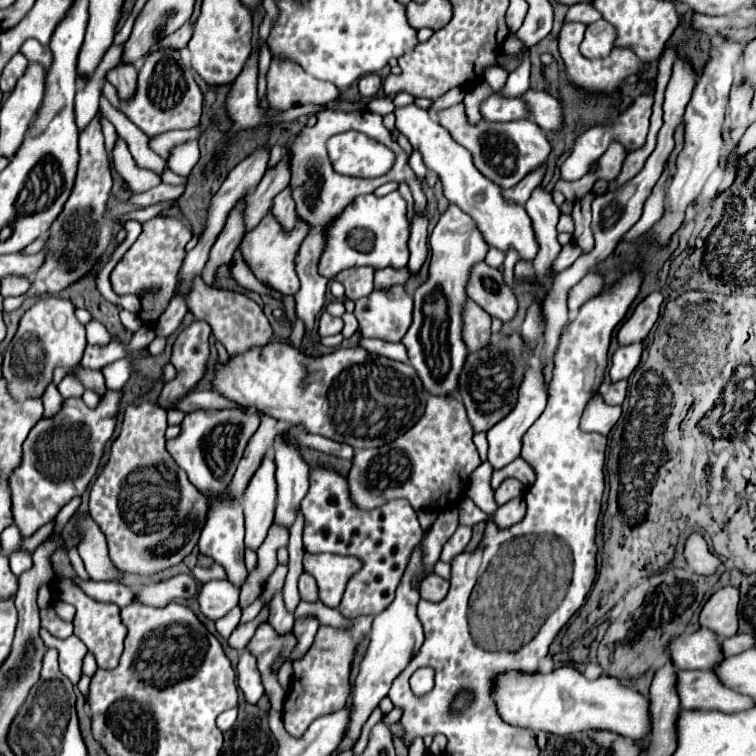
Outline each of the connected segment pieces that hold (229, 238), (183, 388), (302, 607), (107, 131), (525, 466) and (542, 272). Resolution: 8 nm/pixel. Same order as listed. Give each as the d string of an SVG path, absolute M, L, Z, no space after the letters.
M240 200L236 204L236 208L230 212L228 220L226 220L226 226L224 230L220 232L218 240L214 242L212 250L210 250L210 258L208 258L208 264L204 266L204 272L202 272L202 280L212 286L214 282L214 276L216 276L216 270L218 266L222 264L228 264L232 260L232 252L236 250L242 234L244 234L244 220L242 220L242 206L244 200Z
M194 320L188 328L184 328L178 334L170 358L170 362L176 368L176 378L164 384L164 390L158 398L162 408L170 410L172 404L202 378L210 354L208 338L210 324L204 320Z
M300 600L296 610L294 611L295 619L307 614L317 616L321 625L342 629L351 626L351 620L344 618L338 609L329 608L319 600L315 603Z
M102 118L102 130L104 130L104 138L106 138L106 150L112 152L114 150L114 144L118 140L118 134L116 134L114 126L106 118Z
M516 458L516 460L510 462L508 466L504 466L502 470L498 470L498 472L492 474L492 478L490 478L492 490L496 490L496 488L500 486L500 480L504 480L504 478L508 478L508 476L520 480L524 486L530 486L530 484L534 482L534 470L532 470L532 466L530 466L526 460Z
M542 186L534 188L532 196L526 202L526 212L532 218L532 226L536 232L536 240L540 244L540 252L534 260L534 270L540 278L540 284L548 290L550 288L550 264L560 254L560 244L556 240L556 224L560 218L558 206L552 202L552 194L546 192Z

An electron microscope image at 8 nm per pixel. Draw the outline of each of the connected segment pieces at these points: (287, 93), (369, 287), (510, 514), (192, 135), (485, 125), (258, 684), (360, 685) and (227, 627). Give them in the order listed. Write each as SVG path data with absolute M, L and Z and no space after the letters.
M274 60L270 64L266 80L268 80L268 88L266 88L268 106L278 112L310 102L326 104L340 96L334 84L316 80L296 64L284 60Z
M348 268L340 272L336 280L340 280L346 286L346 298L358 300L368 296L374 290L372 274L374 274L374 268Z
M512 498L508 504L500 506L494 514L492 514L492 522L498 528L510 528L516 522L520 522L526 514L526 504L522 498Z
M190 128L190 130L168 130L164 134L158 134L158 136L150 138L148 146L150 146L150 150L154 150L156 154L160 154L164 158L166 152L176 146L176 142L186 142L186 140L196 140L196 138L198 138L198 128Z
M456 104L452 108L436 112L438 122L452 134L452 138L462 144L466 150L470 150L474 166L494 184L498 184L502 190L516 186L528 172L534 172L536 168L542 168L548 154L550 144L540 130L538 124L530 120L516 120L516 122L478 122L476 126L470 126L466 122L464 104Z
M244 650L236 670L238 670L238 688L244 692L246 702L256 704L264 694L262 678L260 678L260 672L256 668L256 658Z
M416 548L412 552L408 570L404 574L404 580L400 582L398 590L396 590L394 602L382 614L378 614L374 618L372 632L370 632L370 644L368 644L368 650L366 650L366 654L364 654L364 658L360 662L358 676L356 676L356 680L352 684L352 704L350 704L352 712L350 712L348 732L344 732L344 740L340 742L338 752L344 752L344 750L352 750L354 748L354 744L358 742L360 732L362 732L362 726L366 724L368 716L378 706L378 702L388 694L392 680L408 666L408 662L414 656L414 650L418 652L420 644L424 642L422 624L420 624L420 620L416 616L416 604L420 600L420 594L418 594L418 588L414 588L414 580L412 580L412 578L422 578L422 576L426 576L426 572L422 568L420 550Z
M240 606L232 608L232 612L228 612L228 616L222 616L220 620L216 620L216 630L220 632L222 638L228 638L230 632L238 626L240 622Z

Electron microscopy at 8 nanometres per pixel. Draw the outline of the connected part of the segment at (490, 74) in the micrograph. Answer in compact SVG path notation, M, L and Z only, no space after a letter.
M490 66L490 68L486 68L484 78L486 78L486 82L490 84L490 88L494 90L494 94L498 94L498 92L504 88L504 84L506 84L508 70L502 68L502 66Z

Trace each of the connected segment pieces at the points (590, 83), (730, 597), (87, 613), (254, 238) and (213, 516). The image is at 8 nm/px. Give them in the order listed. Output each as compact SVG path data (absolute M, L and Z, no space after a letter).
M564 20L562 22L562 28L560 28L560 34L558 34L558 52L560 52L560 58L564 62L564 70L566 70L566 76L568 80L582 88L584 92L600 92L600 94L612 94L614 90L618 90L622 86L622 82L626 80L626 76L638 72L638 66L640 66L640 60L636 58L634 52L626 50L626 48L614 48L610 56L602 60L588 60L584 58L578 50L578 46L584 38L586 26L581 23L568 22Z
M726 586L710 596L700 612L700 626L712 630L720 640L730 638L738 630L738 590Z
M54 580L50 584L50 590L52 590L52 602L68 602L76 606L74 634L88 646L90 654L98 662L98 668L106 670L116 668L122 654L122 642L126 636L126 626L120 620L120 608L114 602L98 602L86 596L78 584L72 584L72 580Z
M268 212L262 218L262 222L258 224L258 228L248 232L248 236L244 238L242 256L244 256L244 260L248 262L248 266L252 268L254 276L260 282L270 284L272 288L280 290L282 294L294 294L300 288L296 270L294 270L294 258L296 258L296 252L298 252L302 240L306 238L306 234L308 234L308 224L304 220L298 220L298 224L296 224L296 228L292 232L284 232L282 226Z
M212 500L212 510L208 512L208 520L202 530L198 550L202 556L208 556L218 564L224 564L226 574L232 584L236 586L244 584L248 570L244 566L244 516L242 516L238 502L230 504L222 500Z

